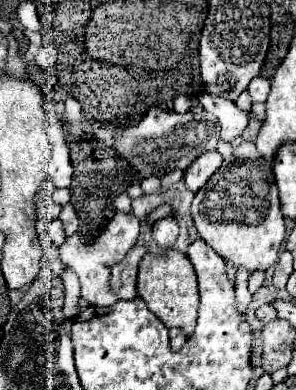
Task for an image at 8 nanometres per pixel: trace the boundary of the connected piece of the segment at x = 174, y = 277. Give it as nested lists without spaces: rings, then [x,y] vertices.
[[[167,250],[163,254],[145,254],[139,262],[137,292],[145,300],[147,308],[167,328],[177,326],[177,328],[183,328],[187,334],[193,332],[195,320],[197,320],[199,290],[197,290],[197,276],[187,254],[177,252],[177,250]]]

